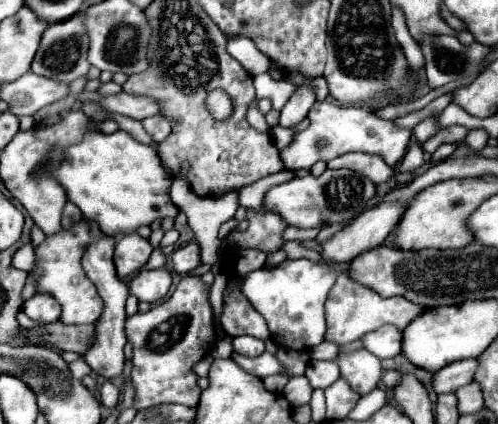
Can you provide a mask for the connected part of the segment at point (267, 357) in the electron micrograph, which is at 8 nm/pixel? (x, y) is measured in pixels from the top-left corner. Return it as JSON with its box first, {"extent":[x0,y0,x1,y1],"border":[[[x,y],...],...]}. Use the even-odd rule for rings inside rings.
{"extent":[231,351,287,379],"border":[[[265,351],[263,355],[255,357],[255,359],[243,357],[243,355],[237,355],[237,353],[233,353],[231,357],[233,357],[247,373],[257,375],[257,377],[261,377],[261,379],[271,377],[271,375],[279,375],[279,373],[287,373],[285,367],[283,367],[283,363],[281,363],[275,355],[271,355],[269,351]]]}

